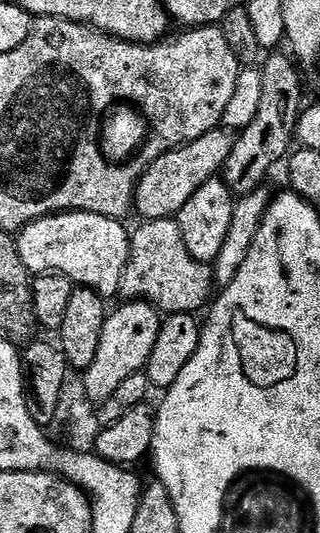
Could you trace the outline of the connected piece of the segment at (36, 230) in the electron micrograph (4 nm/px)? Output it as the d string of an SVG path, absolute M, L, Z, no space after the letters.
M81 211L41 217L17 234L18 258L31 275L61 273L75 286L92 289L99 297L109 299L119 292L123 267L130 254L131 234L122 224L117 217Z

